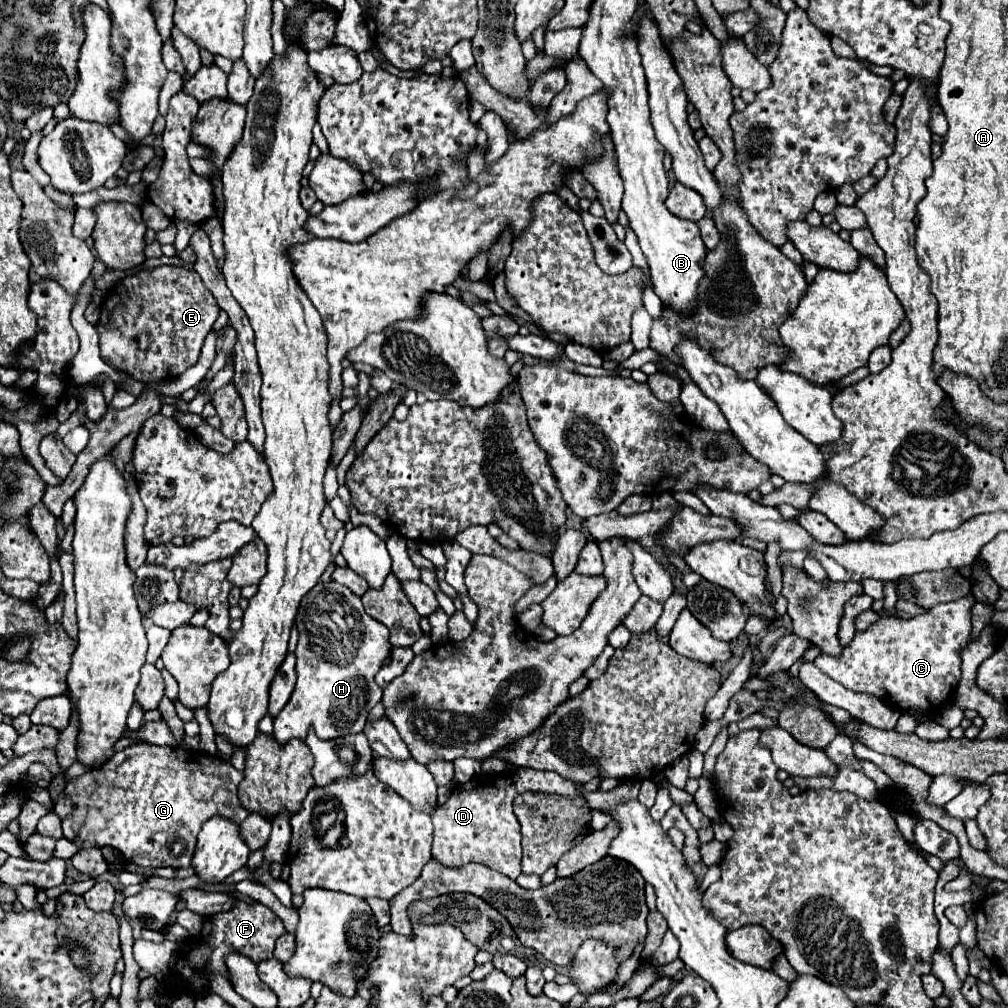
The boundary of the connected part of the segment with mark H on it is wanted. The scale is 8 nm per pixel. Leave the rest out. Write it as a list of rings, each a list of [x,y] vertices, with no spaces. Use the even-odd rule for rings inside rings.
[[[318,583],[310,589],[298,609],[296,627],[300,633],[296,655],[296,673],[298,681],[294,693],[286,707],[274,719],[274,737],[278,743],[288,739],[306,737],[306,729],[312,725],[320,739],[336,739],[348,733],[362,733],[370,709],[382,699],[382,689],[376,685],[374,675],[390,657],[390,635],[384,623],[378,623],[364,611],[364,605],[358,595],[354,595],[346,585],[340,583]]]

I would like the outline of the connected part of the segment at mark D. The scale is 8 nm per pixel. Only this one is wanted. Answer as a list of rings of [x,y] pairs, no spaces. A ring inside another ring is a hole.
[[[518,767],[516,771],[512,773],[506,773],[502,775],[506,777],[506,787],[502,787],[504,783],[500,781],[494,781],[494,783],[488,783],[484,779],[472,779],[464,785],[456,785],[450,799],[442,805],[442,809],[438,809],[434,815],[432,815],[432,823],[434,823],[434,843],[432,843],[432,859],[436,859],[438,863],[446,865],[446,867],[462,867],[462,865],[468,865],[468,863],[482,863],[498,873],[504,873],[508,875],[510,879],[516,879],[520,875],[520,861],[522,861],[522,855],[520,855],[520,823],[514,815],[514,797],[526,793],[526,791],[532,791],[532,793],[558,793],[558,795],[564,795],[568,799],[576,799],[580,797],[580,789],[576,787],[576,783],[568,781],[568,779],[562,779],[558,773],[554,771],[536,771],[536,769],[530,769],[530,767]]]

